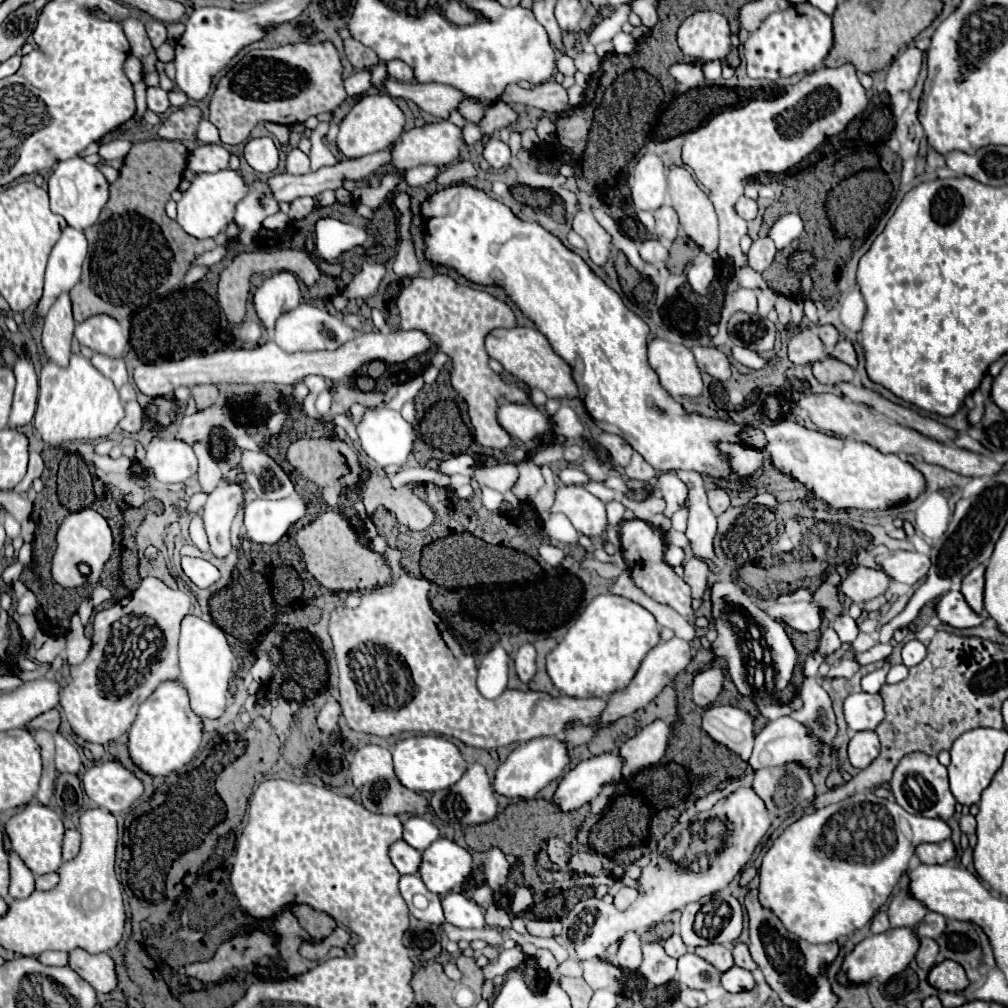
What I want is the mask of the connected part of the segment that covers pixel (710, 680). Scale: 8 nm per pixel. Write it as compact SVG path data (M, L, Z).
M704 668L694 676L692 682L692 698L698 706L706 708L708 704L712 704L716 700L716 696L722 690L722 682L724 682L724 670L722 668Z

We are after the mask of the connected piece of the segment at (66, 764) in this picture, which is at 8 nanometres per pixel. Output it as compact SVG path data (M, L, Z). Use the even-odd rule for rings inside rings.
M60 730L54 734L54 740L56 740L56 770L78 774L82 762L76 744L72 744L72 740L68 740Z

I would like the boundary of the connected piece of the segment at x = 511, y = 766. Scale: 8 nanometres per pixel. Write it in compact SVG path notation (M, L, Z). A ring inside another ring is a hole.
M540 736L530 742L520 744L496 770L492 788L500 796L508 798L534 798L544 786L548 786L552 780L560 778L564 768L568 766L568 748L562 744L562 740L552 738L552 736Z

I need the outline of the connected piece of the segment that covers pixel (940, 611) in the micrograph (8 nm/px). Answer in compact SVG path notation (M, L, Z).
M950 590L938 598L936 616L952 628L972 628L972 626L978 626L982 622L982 616L978 616L966 604L964 596L956 590Z

